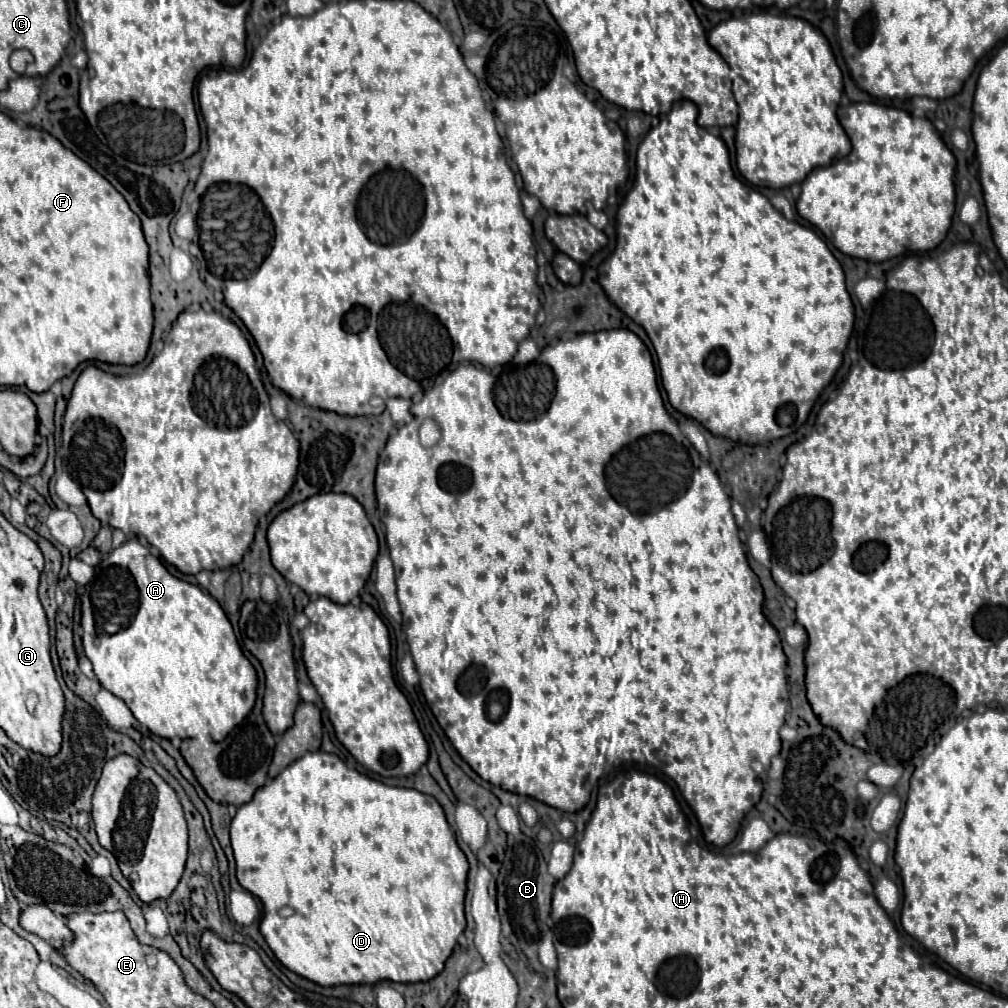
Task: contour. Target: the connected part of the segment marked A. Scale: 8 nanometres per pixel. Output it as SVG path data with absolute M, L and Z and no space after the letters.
M137 537L125 541L121 547L113 549L109 553L109 557L95 567L95 577L93 577L93 581L89 581L89 585L85 585L85 595L87 595L89 601L83 603L81 627L85 629L83 645L85 645L85 653L87 653L89 661L93 663L93 671L95 671L101 687L111 691L119 699L123 699L127 703L127 707L131 709L131 713L135 715L135 719L141 725L145 725L151 733L155 733L159 737L165 737L165 739L193 737L193 739L223 741L229 735L229 731L235 725L239 725L247 717L247 713L253 709L255 699L257 699L257 673L255 673L255 667L251 665L251 661L243 655L243 651L237 643L237 637L233 633L233 627L231 627L225 611L221 609L221 605L209 593L201 591L197 585L191 585L191 583L171 575L169 569L161 563L161 559L153 557L149 547L141 545L137 541Z

